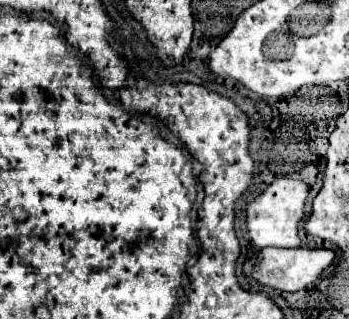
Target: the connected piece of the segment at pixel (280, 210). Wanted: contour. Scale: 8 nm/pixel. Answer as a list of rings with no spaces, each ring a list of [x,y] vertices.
[[[280,177],[274,179],[254,201],[246,205],[246,227],[252,243],[258,249],[264,247],[300,247],[300,237],[298,237],[298,223],[302,221],[304,215],[304,201],[308,197],[308,185],[290,179],[290,177]]]

